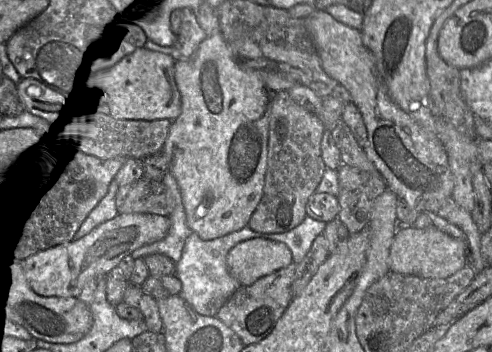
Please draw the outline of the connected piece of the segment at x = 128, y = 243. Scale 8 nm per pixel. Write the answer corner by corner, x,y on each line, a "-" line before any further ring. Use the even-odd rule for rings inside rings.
118,214
84,237
57,245
19,265
27,288
44,297
79,297
84,285
109,274
119,262
136,249
163,239
170,229
167,216
153,214

